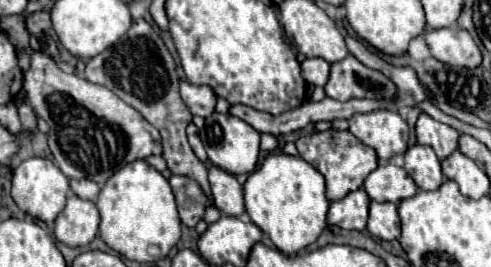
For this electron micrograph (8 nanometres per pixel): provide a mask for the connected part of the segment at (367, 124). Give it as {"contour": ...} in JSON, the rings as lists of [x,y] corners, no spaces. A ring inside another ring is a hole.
{"contour":[[[395,111],[357,113],[349,119],[349,131],[361,143],[373,147],[381,159],[391,159],[407,151],[409,127]]]}

